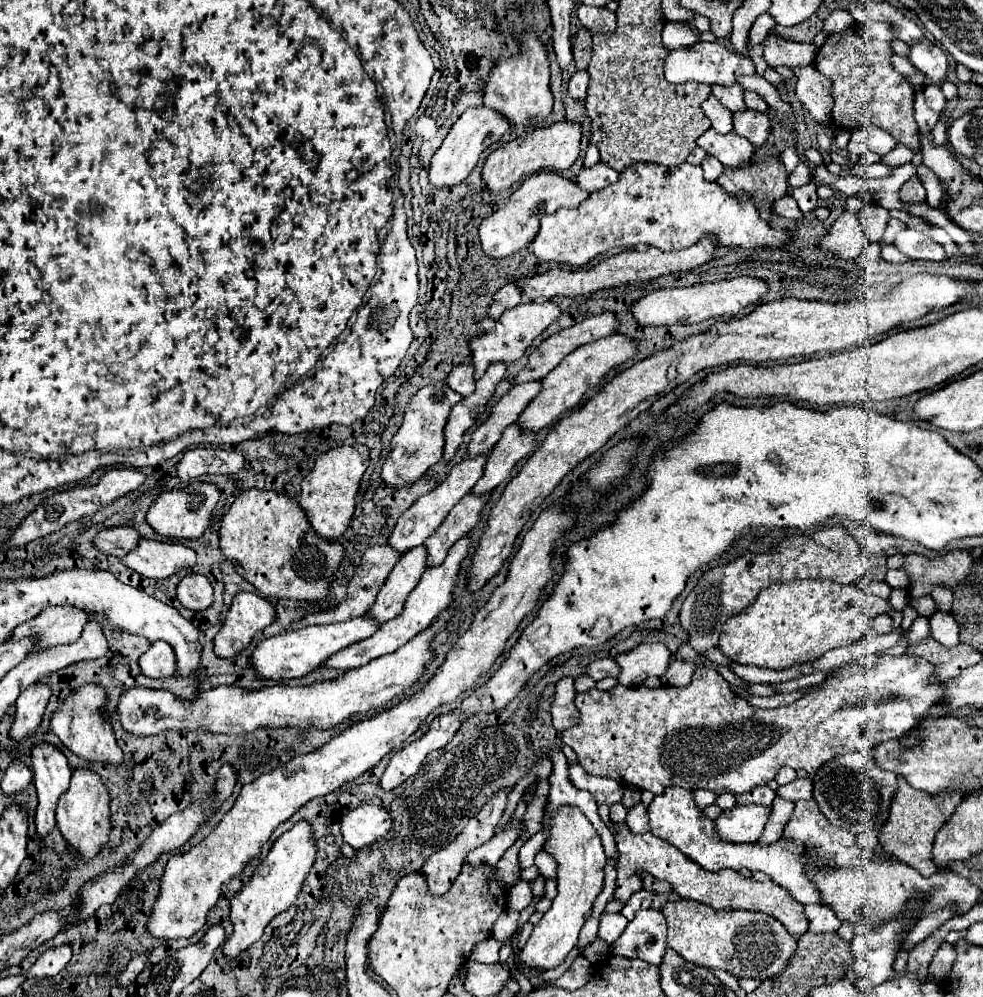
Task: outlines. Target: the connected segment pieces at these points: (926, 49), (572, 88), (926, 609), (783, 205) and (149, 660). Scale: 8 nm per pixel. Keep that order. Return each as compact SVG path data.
M926 37L910 43L908 61L934 83L940 83L948 73L946 53L938 45L930 43Z
M576 71L568 83L568 93L570 93L570 97L584 101L586 87L588 87L588 71Z
M931 596L920 598L909 597L907 603L910 607L917 611L918 615L930 617L935 613L935 601Z
M784 195L784 197L780 197L778 201L776 201L776 207L772 207L774 209L774 213L776 215L780 215L780 217L786 217L786 219L802 219L802 211L798 209L798 205L796 205L796 201L794 201L794 197L792 195Z
M164 641L152 643L152 647L140 657L140 669L146 677L170 677L176 671L176 655Z

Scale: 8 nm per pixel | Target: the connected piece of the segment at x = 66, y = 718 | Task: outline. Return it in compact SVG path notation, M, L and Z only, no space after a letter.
M94 683L76 687L52 713L50 729L60 737L62 745L68 747L78 757L84 757L88 761L102 761L102 763L122 763L122 749L116 745L114 729L106 717L106 703L108 695L106 689Z

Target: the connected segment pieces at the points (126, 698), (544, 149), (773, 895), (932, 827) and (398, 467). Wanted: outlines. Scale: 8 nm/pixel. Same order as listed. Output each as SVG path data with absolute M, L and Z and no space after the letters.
M446 609L438 615L438 621L430 625L426 631L410 639L404 647L394 653L382 655L370 661L364 667L346 671L344 677L336 681L314 683L310 687L286 687L274 685L264 687L260 691L244 691L240 687L222 685L210 689L206 693L198 693L192 701L182 701L170 691L162 689L142 689L136 687L132 691L124 691L118 703L118 713L122 727L134 735L158 735L160 731L210 731L210 733L252 733L258 727L320 727L330 729L356 713L368 713L374 707L382 707L390 699L402 695L410 689L422 675L424 665L430 663L432 651L430 643L434 633L446 627L452 609Z
M560 121L548 127L538 127L534 131L528 131L524 137L516 137L508 143L502 143L494 153L488 155L482 169L482 179L490 191L498 193L498 191L510 189L526 173L534 173L536 169L562 173L570 169L572 163L576 161L580 153L580 137L582 137L582 125L574 121Z
M614 823L614 841L618 845L620 857L618 857L618 877L616 877L616 901L626 903L630 899L632 893L642 889L642 877L640 871L646 871L650 875L654 875L656 879L664 879L674 887L674 893L678 893L684 899L692 899L698 903L706 903L714 909L750 909L750 911L762 911L768 913L772 917L776 917L778 921L782 921L788 931L796 937L804 935L804 931L808 929L808 919L804 917L804 905L798 903L796 899L790 897L790 893L776 885L774 881L766 881L766 883L758 883L752 877L742 877L736 871L702 871L702 867L690 863L686 859L686 855L682 855L674 845L670 845L664 839L658 839L654 835L650 835L650 831L646 833L632 833L628 829L626 823Z
M898 777L898 795L896 795L892 807L890 807L890 819L886 821L886 825L882 827L882 831L878 835L880 847L886 853L890 853L892 857L896 857L900 863L906 863L906 865L914 867L922 877L934 875L938 871L934 867L934 863L930 861L934 837L942 829L946 819L950 819L956 805L960 803L960 799L962 797L952 797L946 791L938 799L930 799L930 795L926 795L924 791L912 789L906 781L902 781Z
M434 383L426 385L420 391L414 393L410 399L404 421L396 435L392 437L392 451L386 457L386 463L382 467L382 481L390 487L406 487L418 481L434 463L442 459L442 447L444 447L444 425L450 415L450 409L460 401L460 395L454 395L446 383Z

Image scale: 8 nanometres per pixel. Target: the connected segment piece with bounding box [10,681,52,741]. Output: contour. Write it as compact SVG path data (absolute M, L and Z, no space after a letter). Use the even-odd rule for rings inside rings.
M40 681L22 691L22 695L16 699L16 715L14 725L10 729L14 741L26 739L40 725L50 695L52 695L50 687Z

